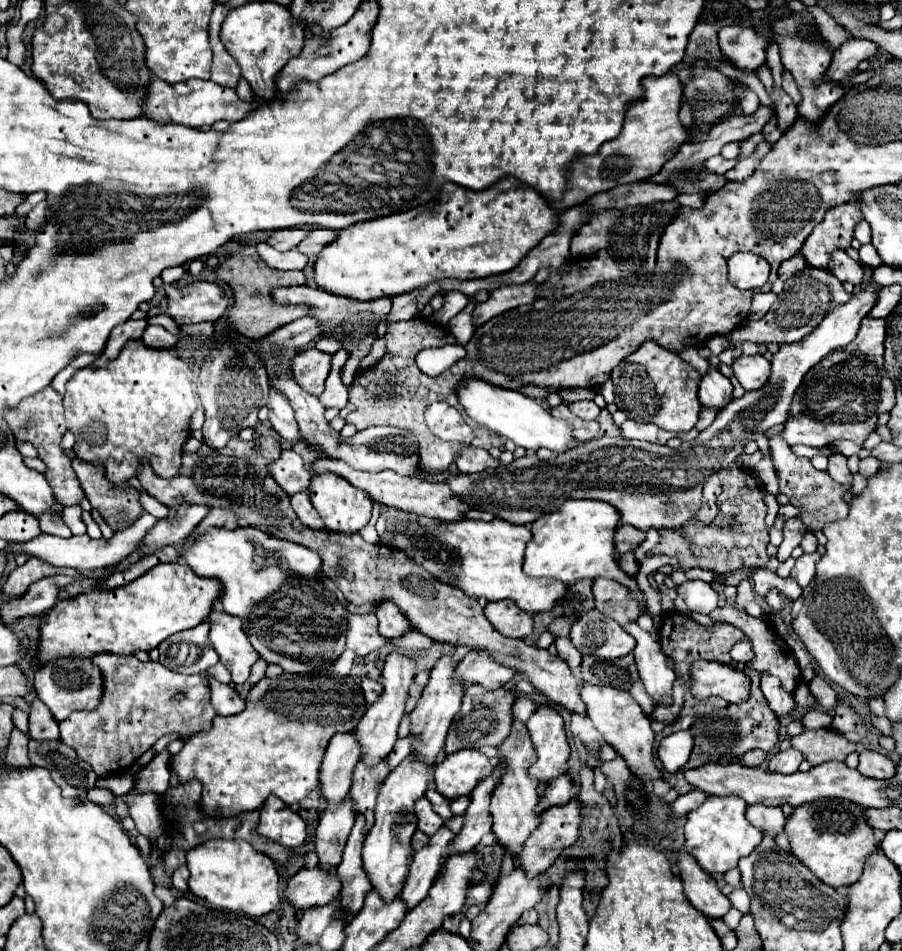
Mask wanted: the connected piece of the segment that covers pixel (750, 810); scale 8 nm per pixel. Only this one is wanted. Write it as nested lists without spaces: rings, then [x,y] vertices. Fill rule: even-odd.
[[[751,805],[747,807],[747,821],[753,823],[761,833],[771,833],[771,837],[777,837],[785,827],[785,815],[781,807]]]

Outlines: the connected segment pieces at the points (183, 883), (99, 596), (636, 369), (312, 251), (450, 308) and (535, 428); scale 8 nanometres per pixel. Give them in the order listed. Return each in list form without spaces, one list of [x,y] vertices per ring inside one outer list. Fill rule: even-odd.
[[[181,865],[179,869],[175,869],[173,873],[173,887],[179,891],[187,891],[187,881],[189,881],[189,869],[185,865]]]
[[[159,563],[139,579],[131,581],[125,587],[117,587],[113,591],[89,591],[87,595],[77,595],[73,599],[59,601],[41,621],[41,643],[37,651],[37,663],[53,661],[57,657],[93,657],[99,653],[117,653],[117,655],[133,655],[135,651],[151,651],[163,639],[173,633],[191,629],[207,619],[213,603],[223,593],[223,585],[219,581],[211,581],[211,577],[197,577],[189,565],[181,563]]]
[[[655,341],[643,343],[611,371],[611,381],[615,383],[615,405],[633,421],[653,423],[659,429],[673,433],[691,431],[697,423],[699,411],[703,409],[697,397],[699,379],[701,375],[689,363]]]
[[[315,229],[315,231],[311,231],[311,235],[307,237],[307,241],[303,241],[301,245],[297,245],[297,249],[301,251],[301,253],[305,253],[305,255],[319,255],[321,253],[321,249],[329,243],[329,241],[333,241],[337,237],[337,231],[329,231],[329,229]]]
[[[449,291],[443,297],[445,297],[445,303],[437,313],[433,313],[433,321],[445,327],[449,323],[449,319],[455,317],[469,303],[469,299],[467,299],[467,295],[459,293],[459,291]]]
[[[463,377],[463,381],[459,381],[459,389],[455,389],[455,393],[457,393],[463,409],[467,411],[467,415],[473,421],[477,421],[479,425],[487,427],[489,431],[493,431],[505,439],[511,439],[517,447],[525,447],[525,449],[547,447],[555,453],[565,453],[577,445],[577,441],[571,437],[571,425],[567,425],[563,419],[555,419],[535,399],[531,399],[519,391],[495,387],[487,381],[479,381],[479,377]]]

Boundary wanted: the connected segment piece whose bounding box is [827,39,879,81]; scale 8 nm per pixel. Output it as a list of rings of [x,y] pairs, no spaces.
[[[849,39],[835,51],[835,59],[831,61],[827,69],[827,79],[831,81],[845,81],[861,61],[873,57],[877,53],[879,45],[873,45],[873,41],[867,39]]]

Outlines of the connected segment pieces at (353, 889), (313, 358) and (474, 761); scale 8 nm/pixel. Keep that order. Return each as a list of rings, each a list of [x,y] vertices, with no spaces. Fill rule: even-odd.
[[[357,815],[353,831],[349,835],[349,841],[343,851],[343,861],[335,869],[339,873],[341,881],[341,897],[343,897],[343,909],[347,909],[349,915],[359,913],[363,907],[365,895],[371,891],[371,881],[367,873],[363,871],[363,861],[361,861],[361,847],[363,847],[363,815]]]
[[[315,347],[299,353],[293,359],[293,377],[311,395],[321,395],[325,389],[325,379],[331,371],[331,353],[319,351]]]
[[[477,749],[457,751],[435,765],[437,791],[447,799],[471,795],[475,785],[487,779],[491,771],[493,765],[481,751]]]

